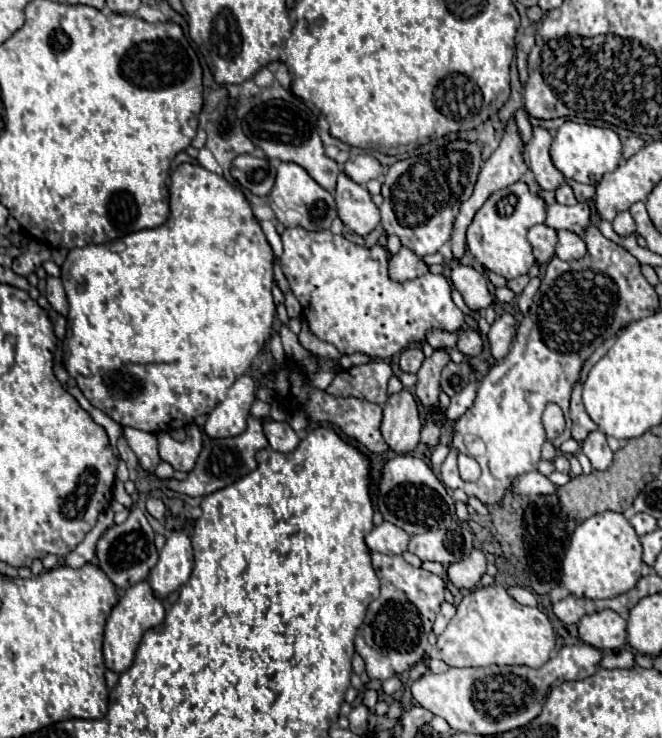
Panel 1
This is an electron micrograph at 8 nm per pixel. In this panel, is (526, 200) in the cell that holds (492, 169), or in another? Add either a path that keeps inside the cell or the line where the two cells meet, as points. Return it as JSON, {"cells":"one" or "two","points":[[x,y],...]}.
{"cells":"two","points":[[467,248],[466,231],[476,211],[484,205],[486,199],[492,193],[505,189],[507,186],[512,185],[513,182],[520,181]]}

